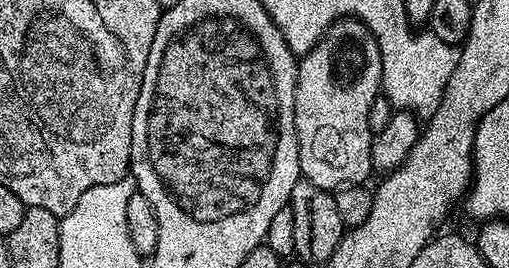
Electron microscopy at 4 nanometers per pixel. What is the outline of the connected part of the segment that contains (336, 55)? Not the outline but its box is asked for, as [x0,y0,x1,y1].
[295,19,381,192]

